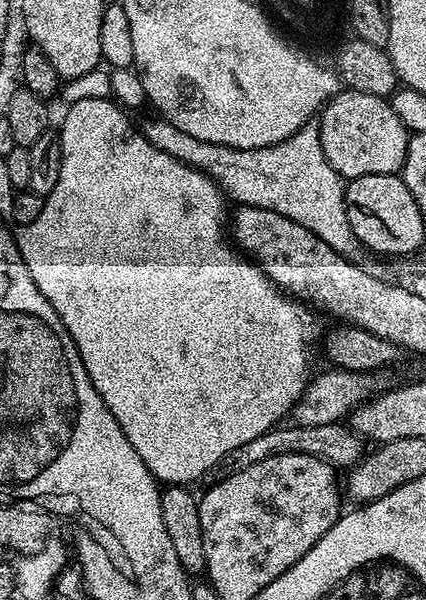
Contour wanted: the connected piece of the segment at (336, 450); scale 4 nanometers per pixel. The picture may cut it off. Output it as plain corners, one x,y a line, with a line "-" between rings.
291,423
288,429
276,427
265,435
257,435
257,439
236,447
229,451
225,459
215,466
213,473
216,478
222,479
233,475
237,471
245,471
245,467
253,467
253,463
261,463
261,459
269,459
273,455
285,455
296,453
297,455
313,455
325,463
334,465
336,470
346,471
351,466
362,461
365,456
364,438
360,437
350,424
336,423
334,425
322,425
321,427
305,427
298,423

